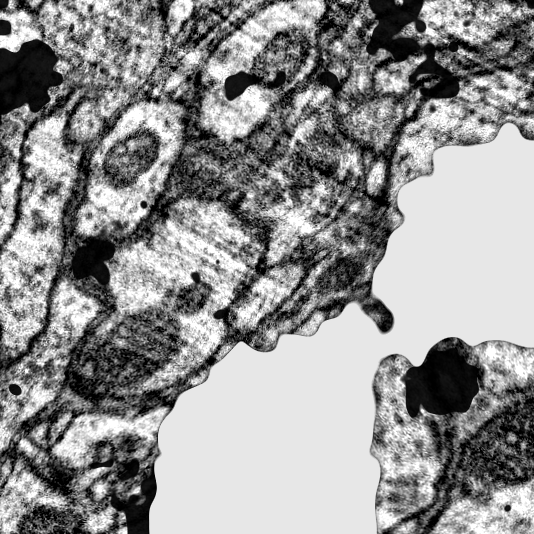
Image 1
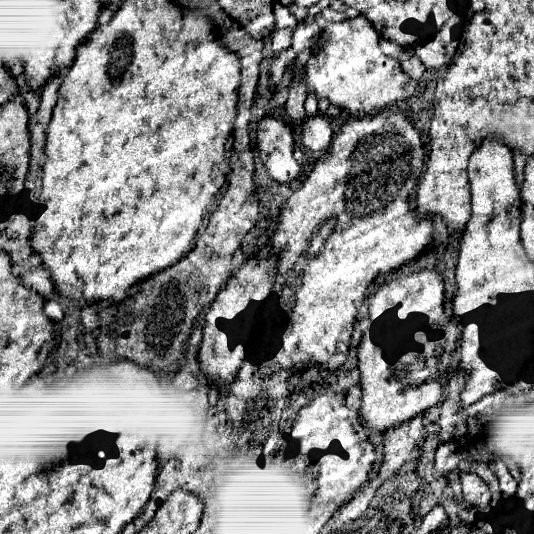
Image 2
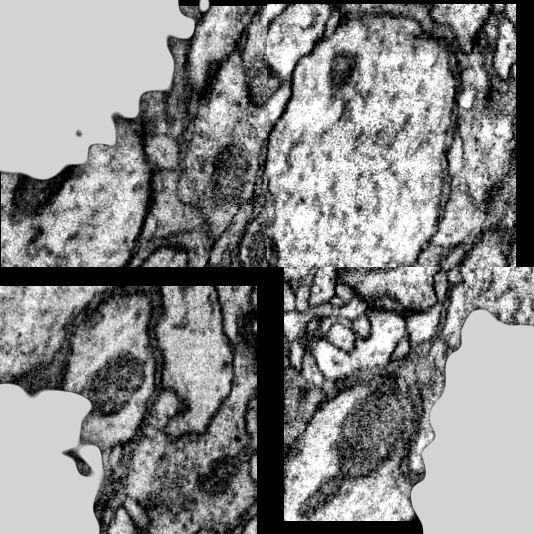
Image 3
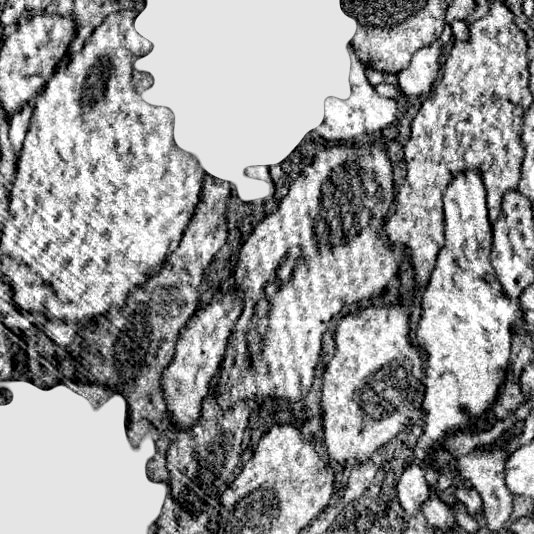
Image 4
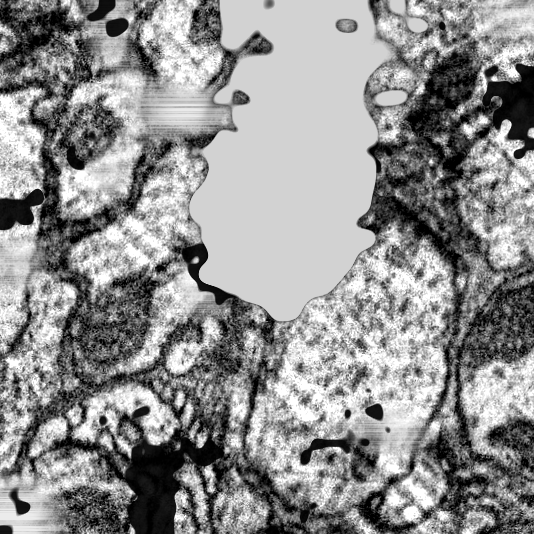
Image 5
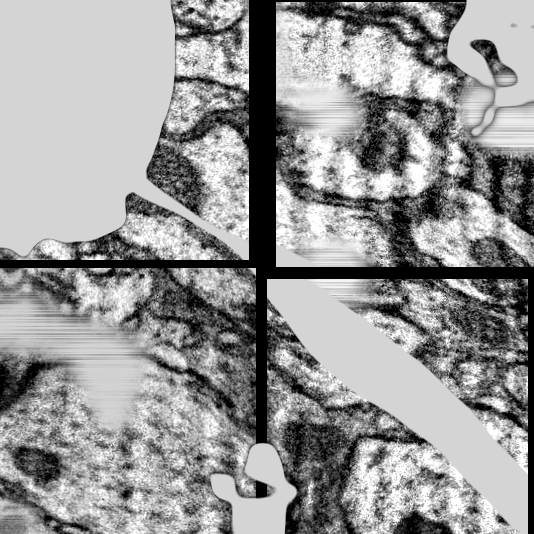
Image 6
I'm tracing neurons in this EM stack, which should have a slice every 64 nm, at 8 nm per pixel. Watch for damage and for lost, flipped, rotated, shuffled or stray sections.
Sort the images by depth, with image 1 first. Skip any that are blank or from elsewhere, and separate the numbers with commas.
1, 3, 5, 2, 4, 6

